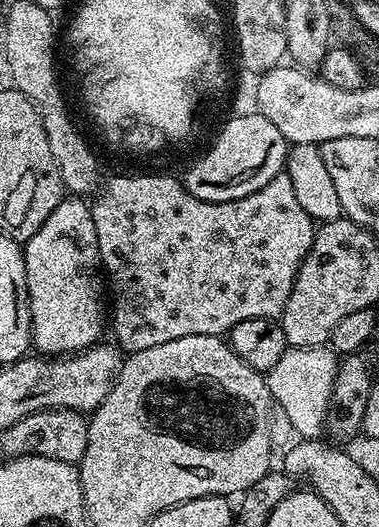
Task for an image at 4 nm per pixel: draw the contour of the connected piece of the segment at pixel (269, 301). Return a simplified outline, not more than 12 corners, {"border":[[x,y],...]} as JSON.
{"border":[[290,176],[90,203],[134,352],[278,319],[315,239]]}

